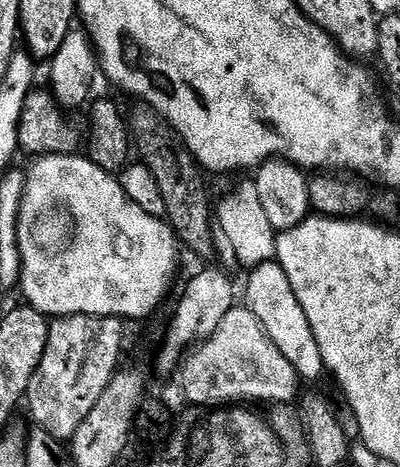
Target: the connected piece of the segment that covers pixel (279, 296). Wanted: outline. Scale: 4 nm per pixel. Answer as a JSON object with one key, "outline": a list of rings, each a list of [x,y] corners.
{"outline":[[[270,262],[252,269],[251,276],[253,276],[251,307],[255,318],[259,318],[263,330],[271,338],[271,342],[275,342],[279,354],[283,354],[283,358],[291,362],[291,366],[302,381],[319,379],[321,372],[326,371],[326,366],[319,354],[319,346],[315,342],[307,318],[291,290],[291,284],[287,282],[287,274],[280,264]]]}

